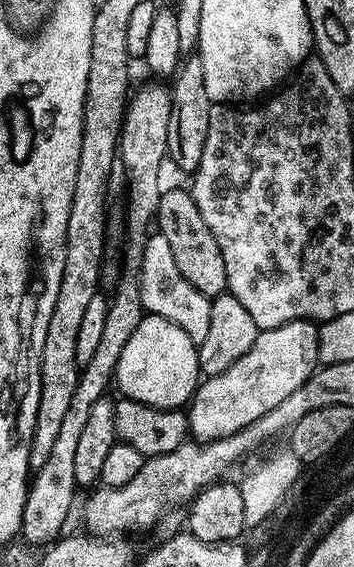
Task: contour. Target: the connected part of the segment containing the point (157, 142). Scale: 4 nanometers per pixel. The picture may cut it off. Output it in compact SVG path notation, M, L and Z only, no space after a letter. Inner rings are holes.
M149 80L146 86L132 91L125 108L125 119L121 122L121 141L119 143L119 166L125 169L129 177L129 199L125 202L123 217L123 247L125 246L125 266L120 267L120 277L116 279L117 288L108 297L107 320L103 323L103 336L95 347L91 360L80 367L77 387L71 395L71 405L67 407L67 416L59 428L59 437L47 455L43 468L32 475L27 500L23 508L20 537L24 545L30 548L44 548L62 537L64 521L71 510L73 502L78 501L79 487L75 480L75 448L79 436L83 433L87 415L95 400L106 397L108 386L115 382L119 356L131 338L131 332L145 317L141 303L141 264L143 248L150 234L154 233L157 221L157 209L163 193L161 186L161 165L166 165L169 149L167 148L167 128L171 124L173 95L170 87L161 80Z

